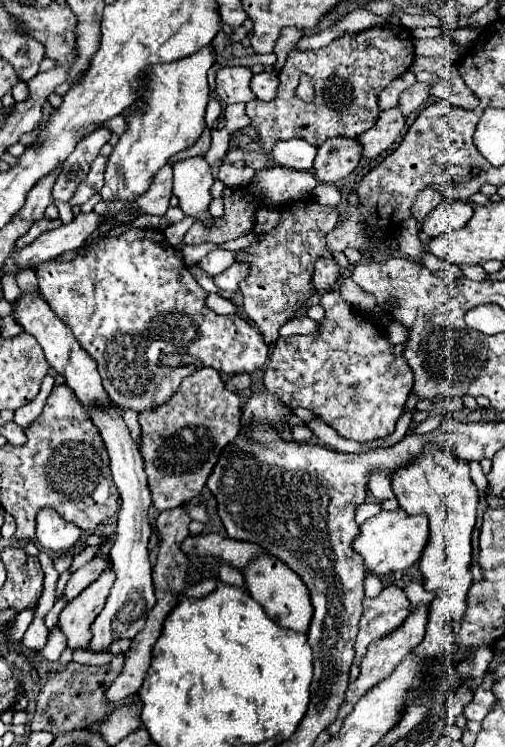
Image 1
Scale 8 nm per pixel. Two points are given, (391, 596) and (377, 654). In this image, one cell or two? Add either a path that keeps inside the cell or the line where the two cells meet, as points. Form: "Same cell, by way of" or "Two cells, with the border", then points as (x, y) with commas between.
Two cells, with the border (360, 664), (371, 642), (375, 642), (375, 640), (381, 639), (383, 636), (388, 636), (400, 625), (403, 625), (406, 619)

